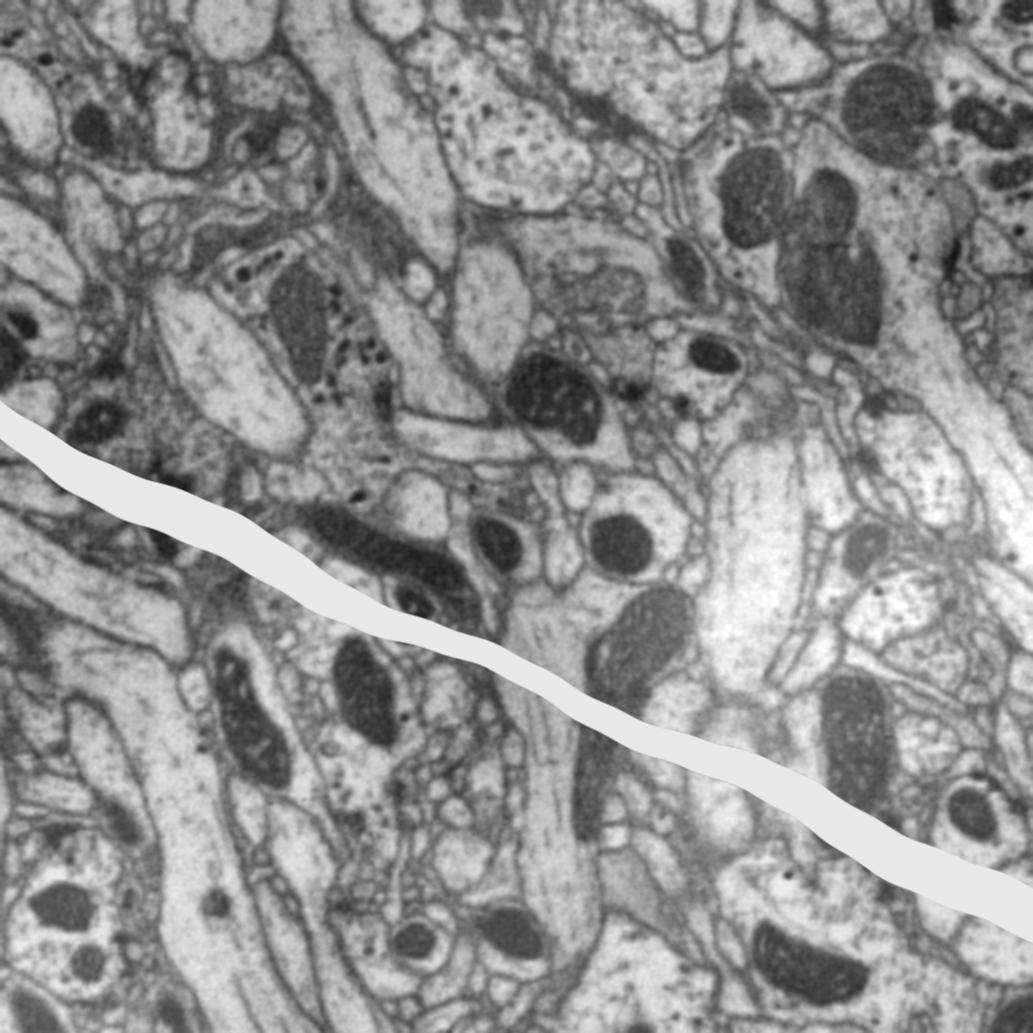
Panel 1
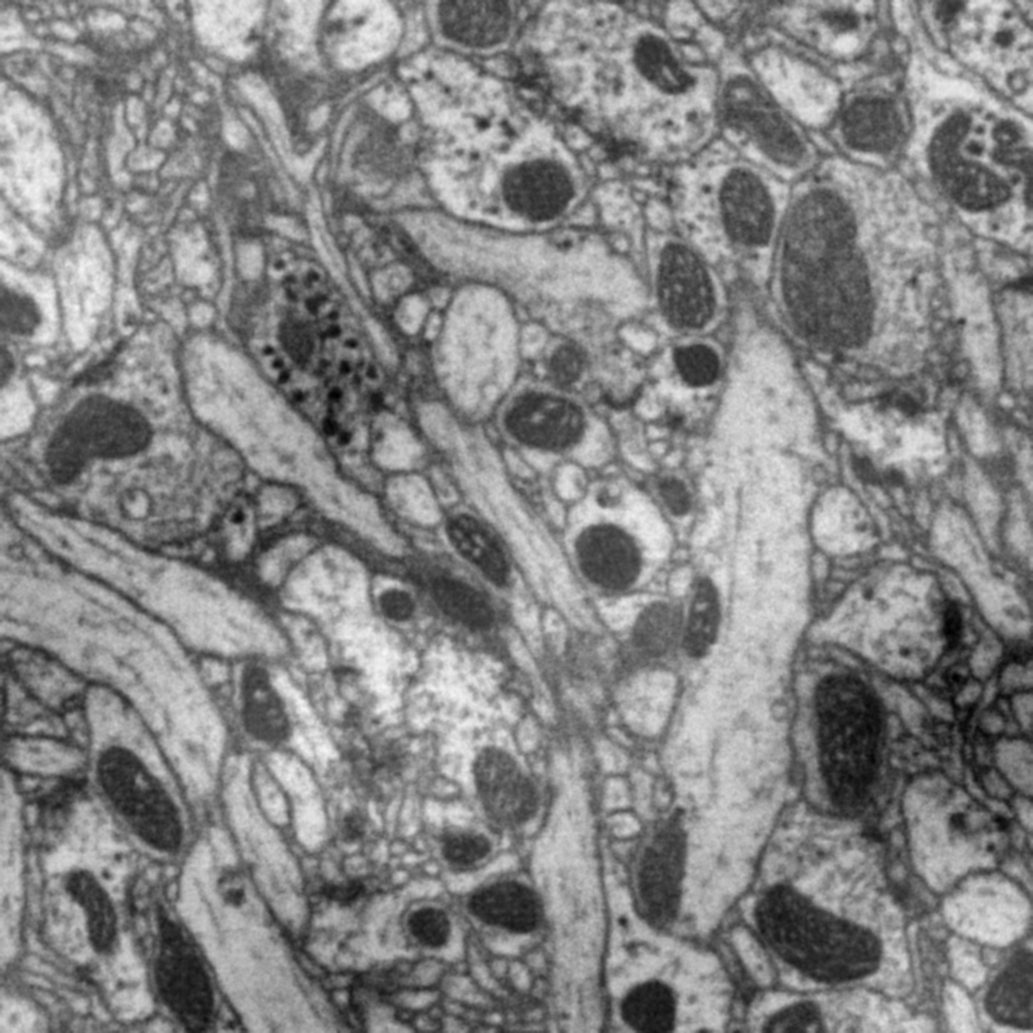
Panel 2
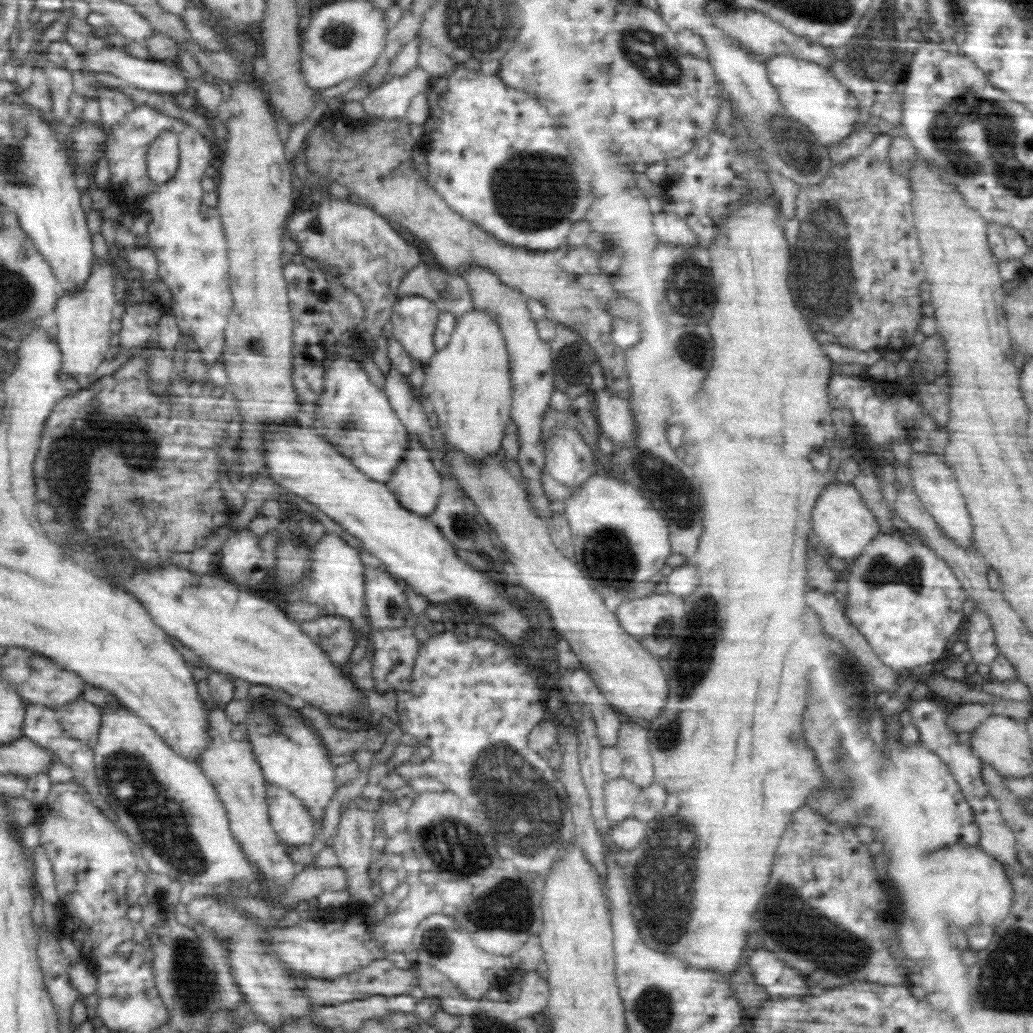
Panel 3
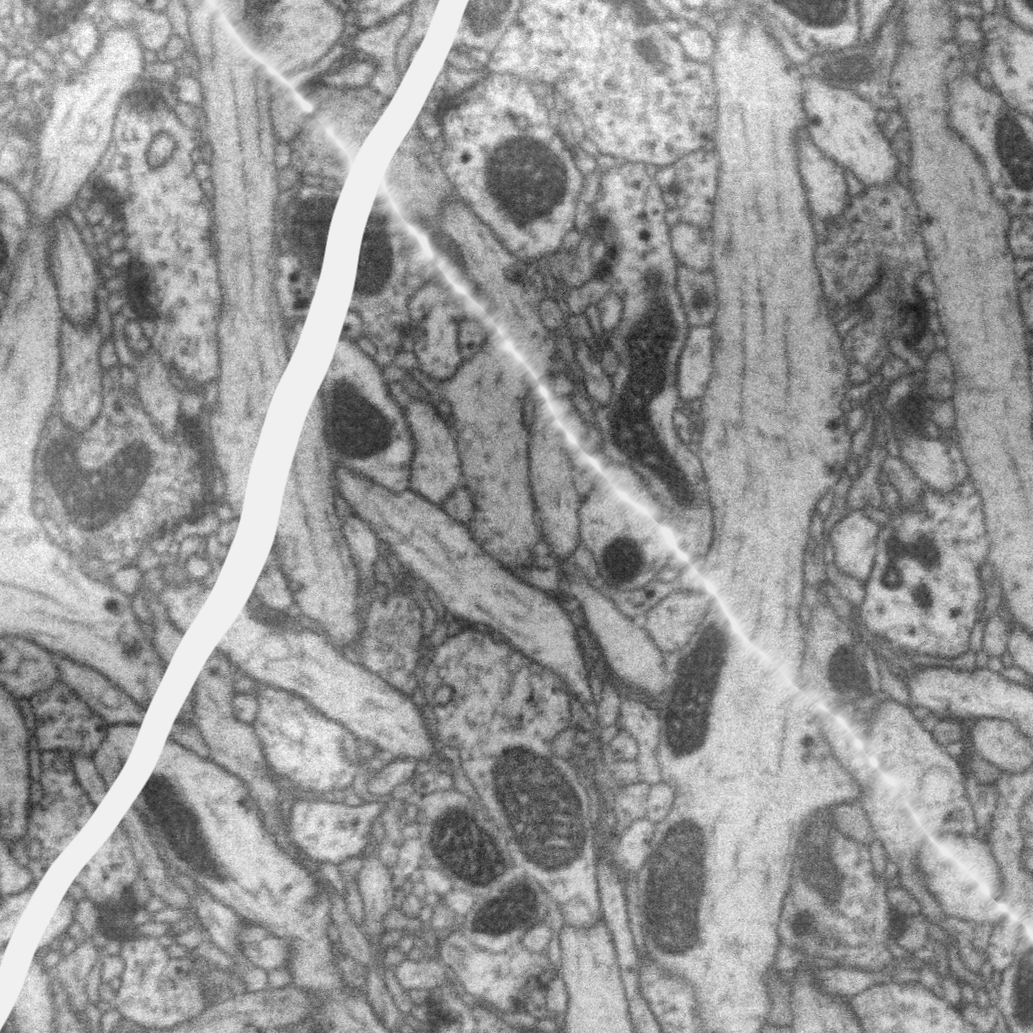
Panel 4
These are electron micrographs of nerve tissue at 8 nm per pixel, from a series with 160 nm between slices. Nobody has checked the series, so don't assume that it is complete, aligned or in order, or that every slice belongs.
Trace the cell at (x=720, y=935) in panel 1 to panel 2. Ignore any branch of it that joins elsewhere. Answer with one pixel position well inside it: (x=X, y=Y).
(x=750, y=951)

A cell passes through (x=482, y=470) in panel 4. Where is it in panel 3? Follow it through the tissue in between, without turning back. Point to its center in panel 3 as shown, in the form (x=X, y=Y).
(x=470, y=382)

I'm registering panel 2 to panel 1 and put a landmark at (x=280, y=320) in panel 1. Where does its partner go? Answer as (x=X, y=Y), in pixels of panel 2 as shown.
(x=271, y=338)

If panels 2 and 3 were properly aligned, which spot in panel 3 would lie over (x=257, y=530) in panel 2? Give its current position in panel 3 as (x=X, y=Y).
(x=260, y=537)

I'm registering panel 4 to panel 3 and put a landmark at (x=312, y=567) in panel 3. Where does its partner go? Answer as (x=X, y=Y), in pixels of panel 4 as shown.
(x=335, y=576)

